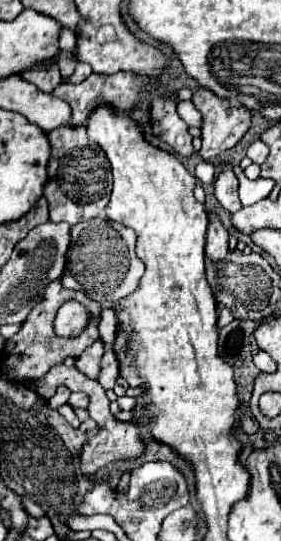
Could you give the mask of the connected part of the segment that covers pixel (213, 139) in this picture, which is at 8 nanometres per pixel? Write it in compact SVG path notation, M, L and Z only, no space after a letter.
M196 89L192 97L196 109L204 117L202 147L198 155L208 161L222 151L234 147L250 127L252 113L244 107L230 107L226 99L216 97L208 89Z

